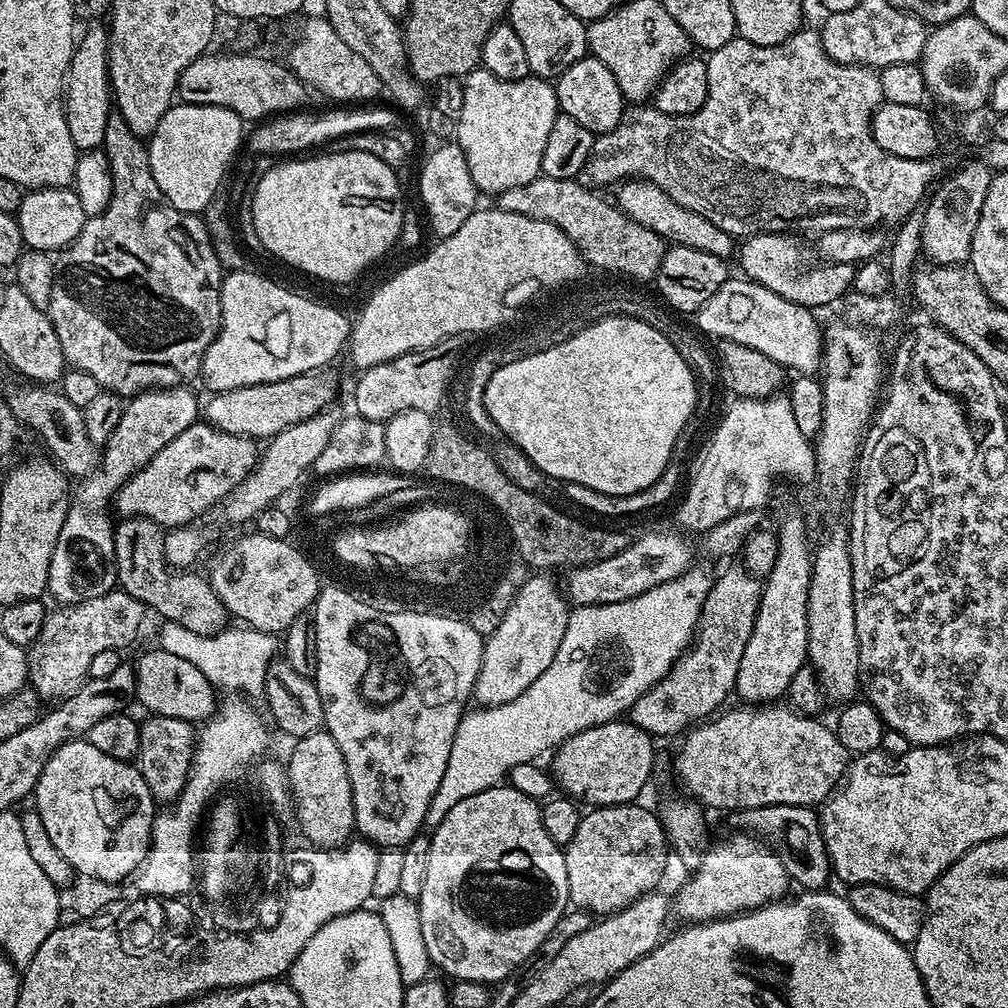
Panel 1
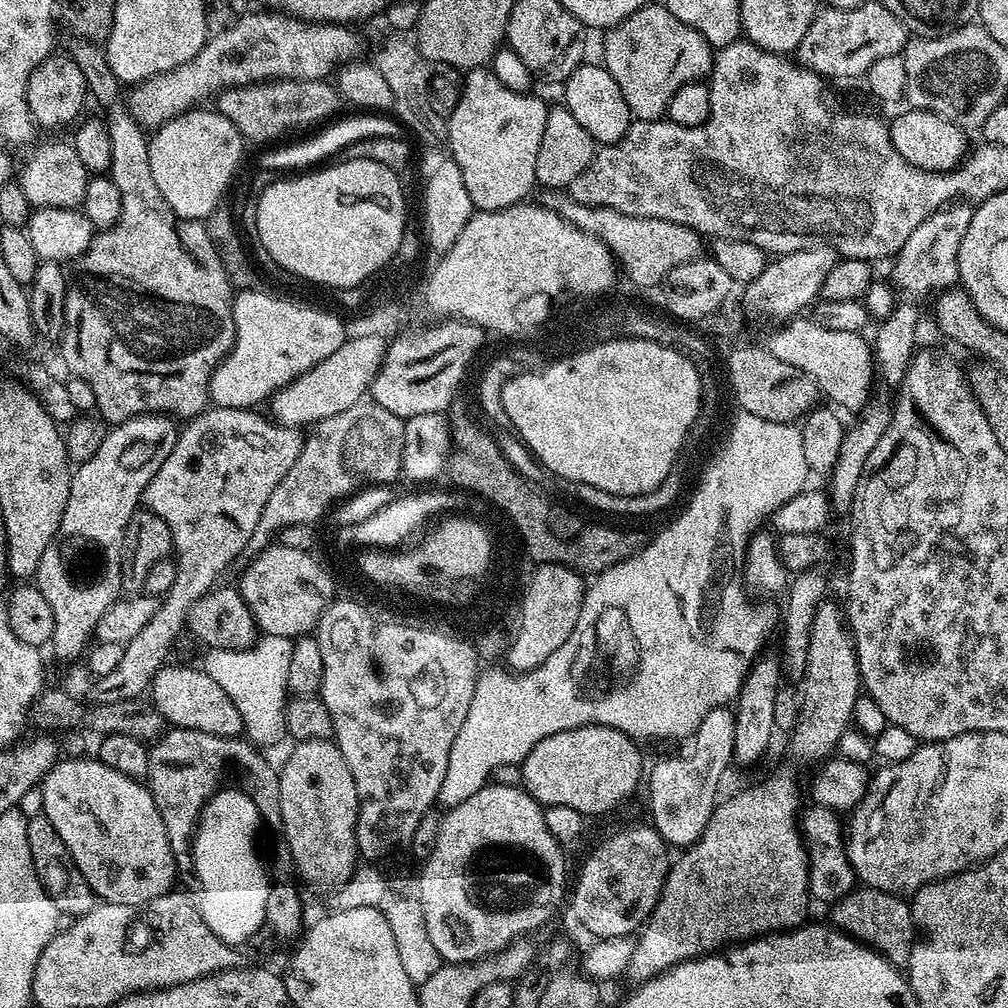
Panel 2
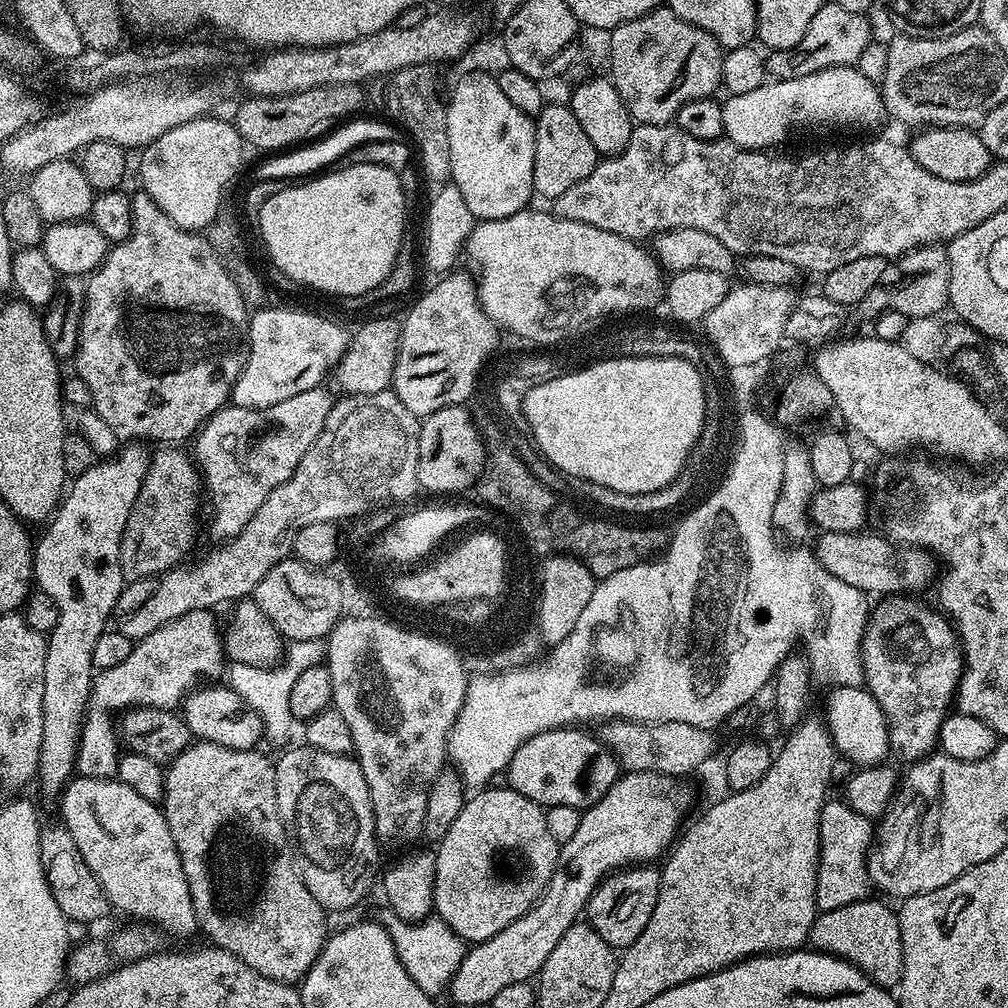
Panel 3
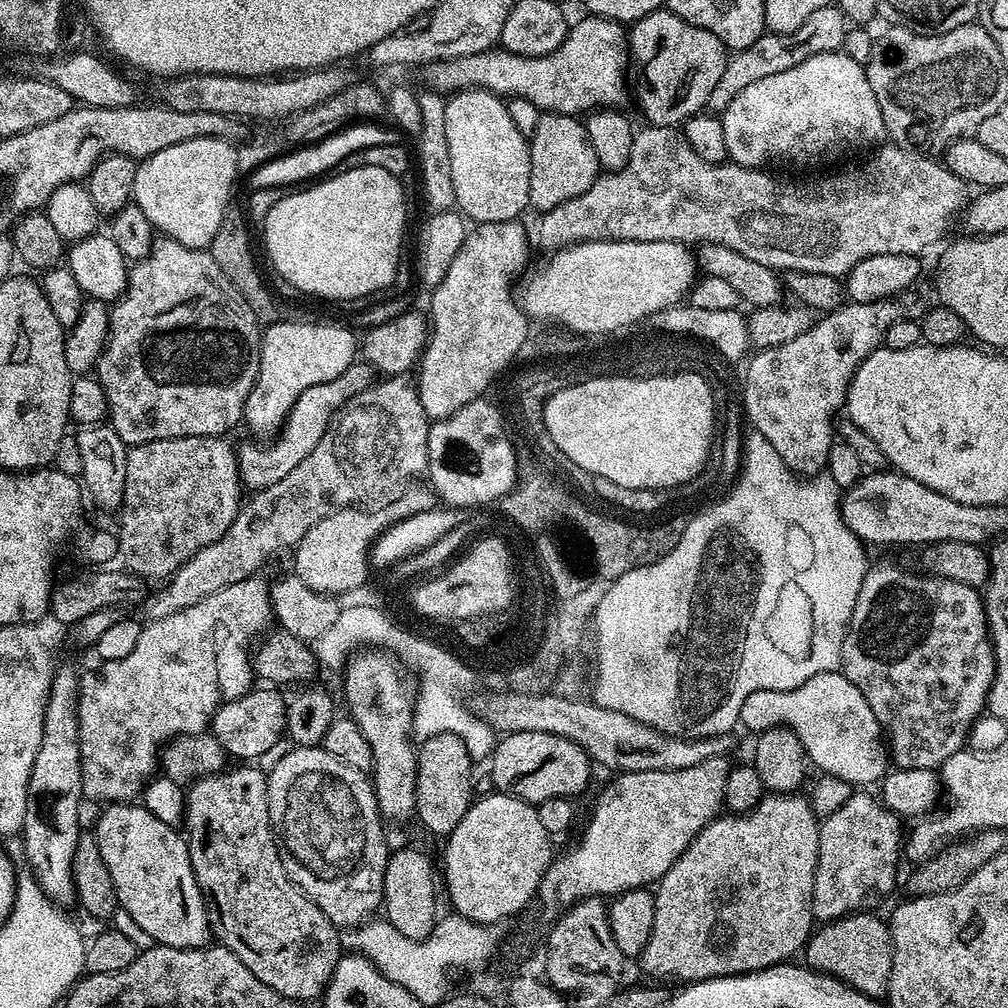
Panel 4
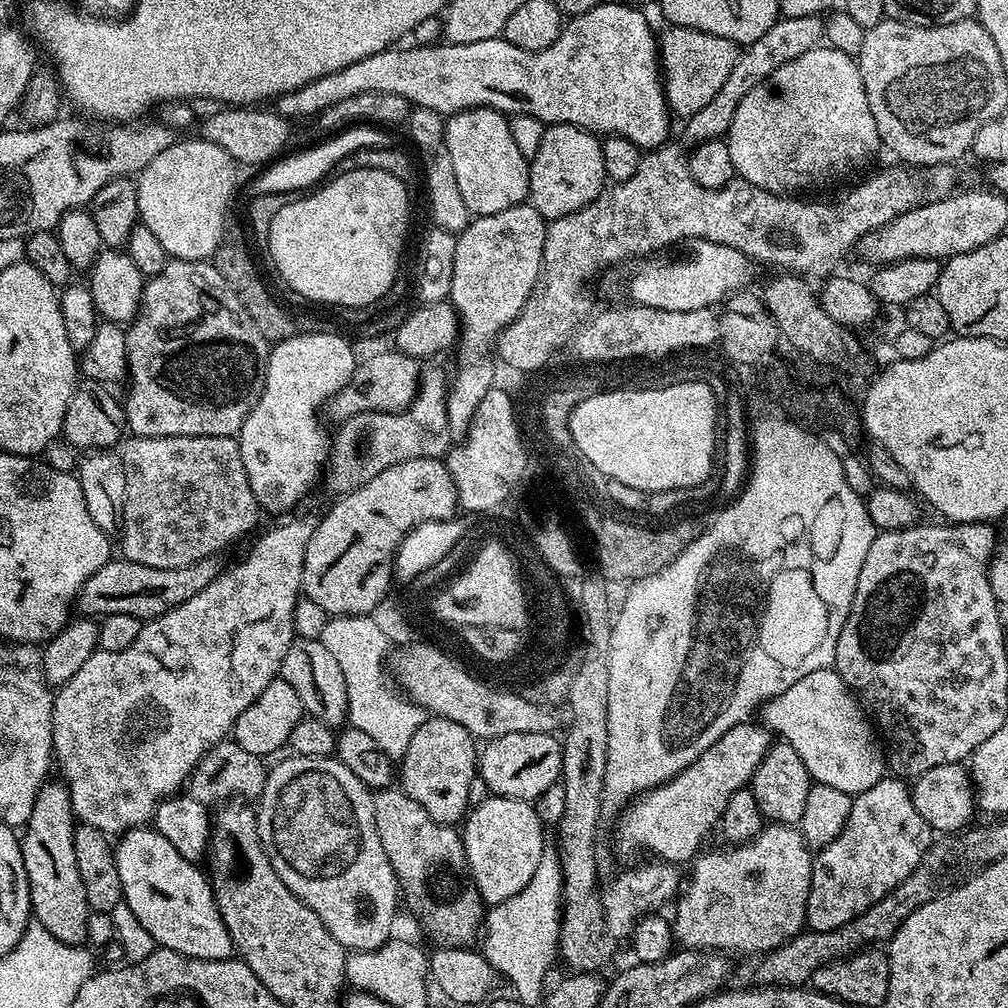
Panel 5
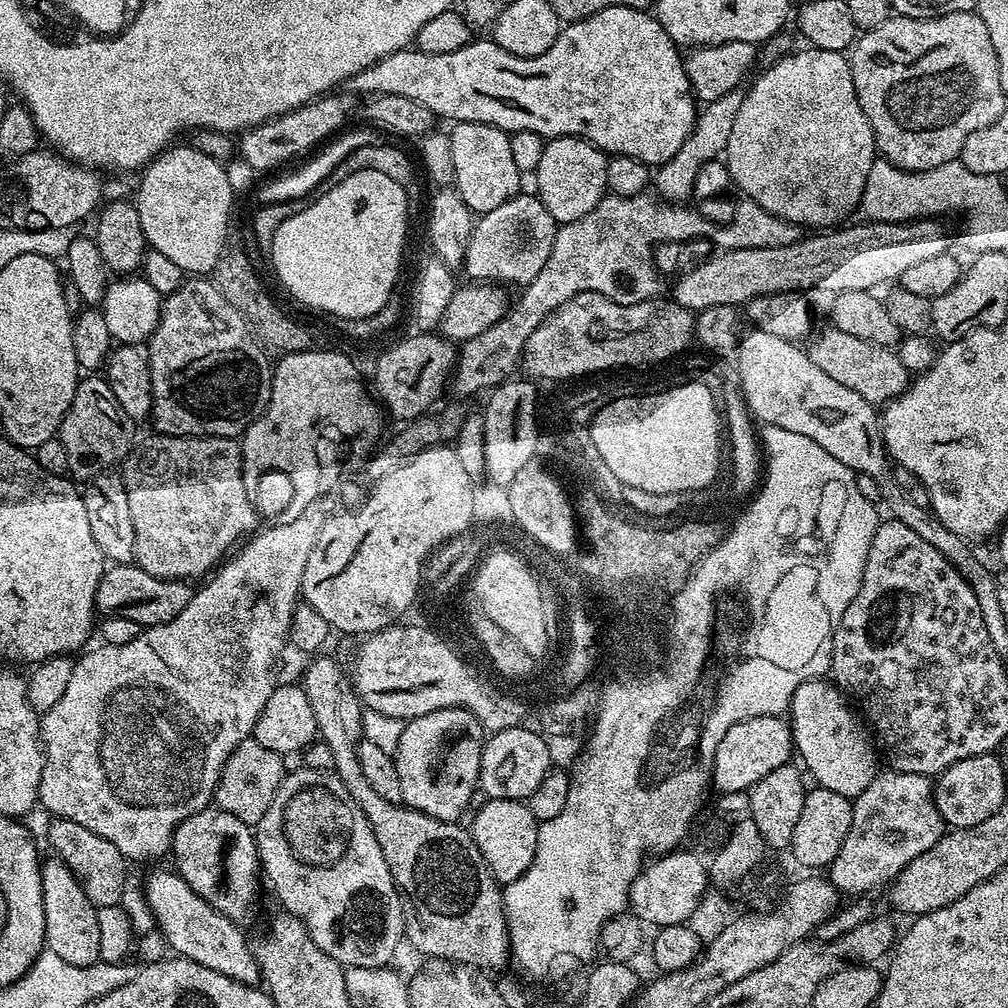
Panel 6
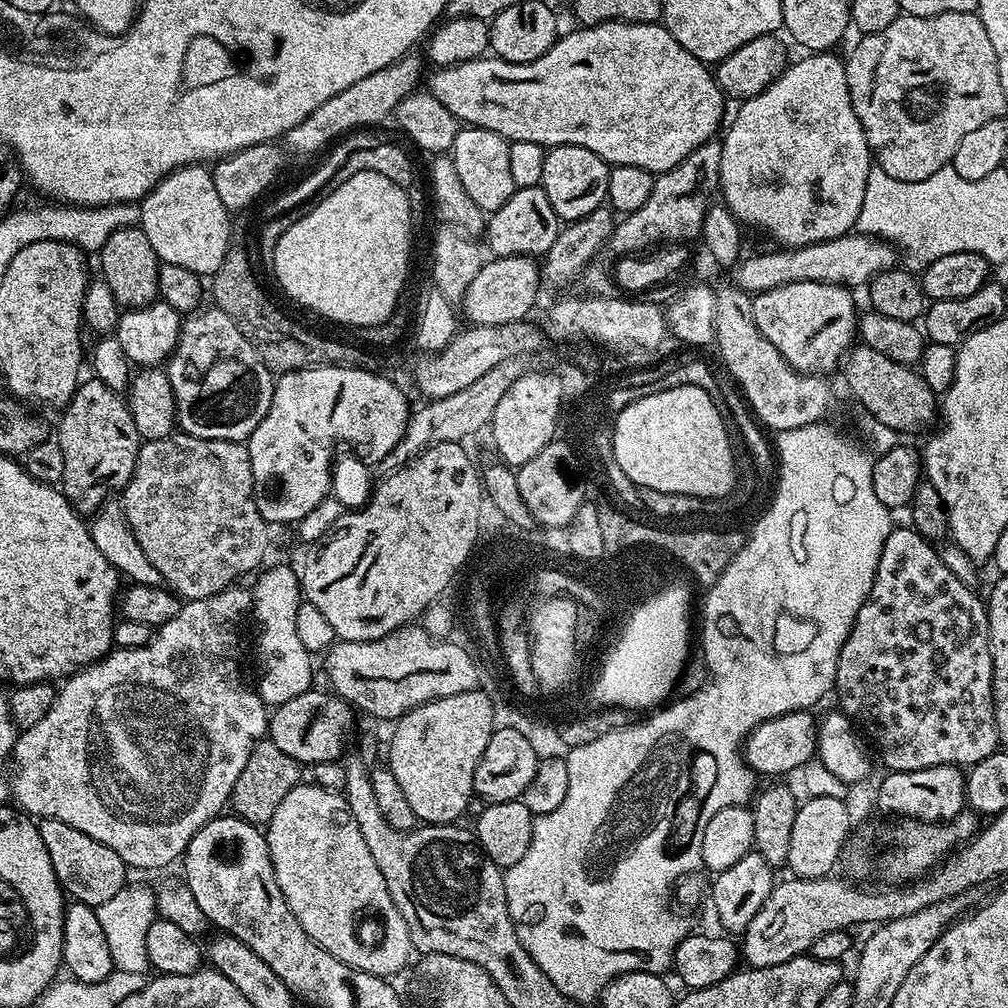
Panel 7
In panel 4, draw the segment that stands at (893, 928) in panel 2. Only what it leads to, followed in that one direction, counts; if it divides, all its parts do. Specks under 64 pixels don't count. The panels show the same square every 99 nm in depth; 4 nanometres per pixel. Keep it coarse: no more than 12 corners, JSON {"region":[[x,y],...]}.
{"region":[[871,911],[821,923],[802,949],[815,972],[888,995],[892,935]]}

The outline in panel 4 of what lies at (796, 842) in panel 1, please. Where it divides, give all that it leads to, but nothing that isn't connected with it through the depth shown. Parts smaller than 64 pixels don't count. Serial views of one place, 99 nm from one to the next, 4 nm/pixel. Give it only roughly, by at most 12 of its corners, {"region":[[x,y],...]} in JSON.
{"region":[[853,791],[819,821],[817,921],[896,884],[901,817]]}

